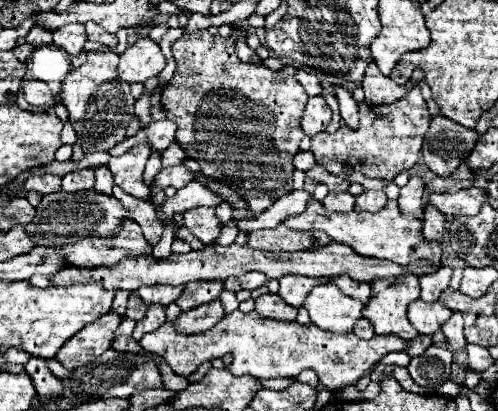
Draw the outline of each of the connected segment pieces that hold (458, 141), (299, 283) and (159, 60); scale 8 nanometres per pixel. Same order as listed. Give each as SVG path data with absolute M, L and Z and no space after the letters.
M432 116L430 128L428 128L428 132L426 132L426 142L428 142L428 144L422 146L424 164L426 164L434 174L438 174L438 176L442 176L442 178L448 178L448 176L470 156L470 152L472 152L476 140L478 140L476 130L464 128L464 126L452 122L452 120L448 120L448 118L444 118L444 116Z
M284 276L280 278L280 296L294 308L300 308L304 298L308 296L308 292L318 286L318 284L326 284L330 282L330 278L308 278L308 276Z
M140 38L120 54L118 76L124 82L146 82L164 68L166 60L160 46L152 38Z

